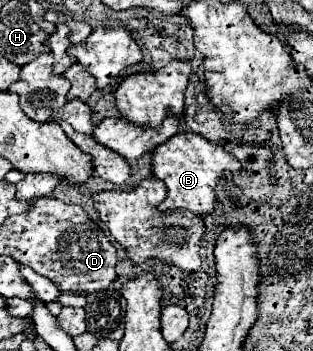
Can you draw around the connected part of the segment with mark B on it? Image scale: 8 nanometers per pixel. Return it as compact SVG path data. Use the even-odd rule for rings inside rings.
M191 130L179 132L161 146L155 146L151 164L153 164L153 174L167 184L167 198L157 208L161 212L173 208L185 208L199 216L213 210L217 200L215 186L221 180L221 176L229 176L241 170L241 164L235 160L233 154L225 152L219 144L213 144L201 134L195 134Z

